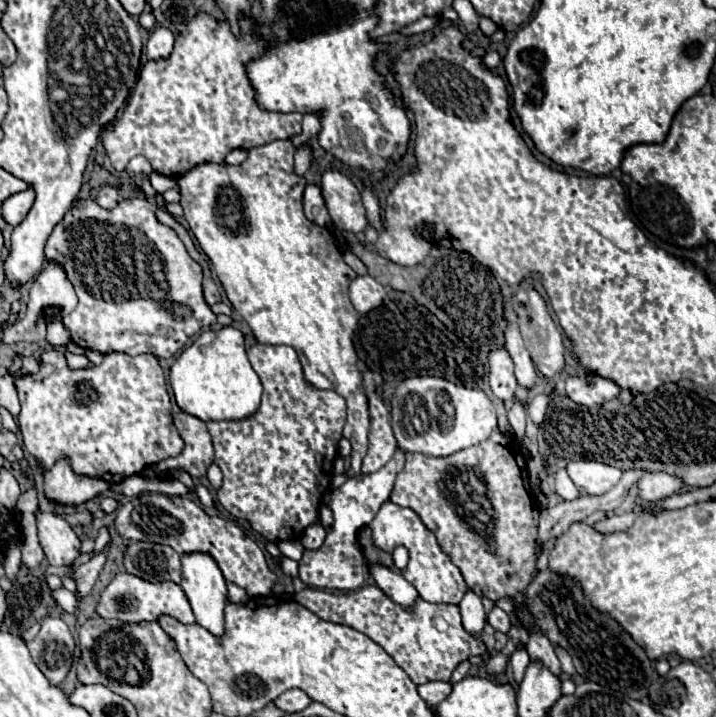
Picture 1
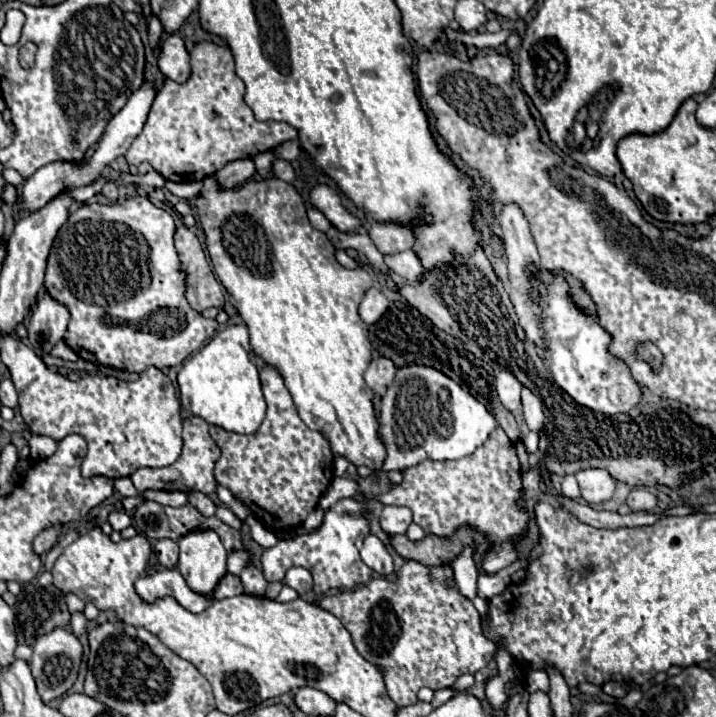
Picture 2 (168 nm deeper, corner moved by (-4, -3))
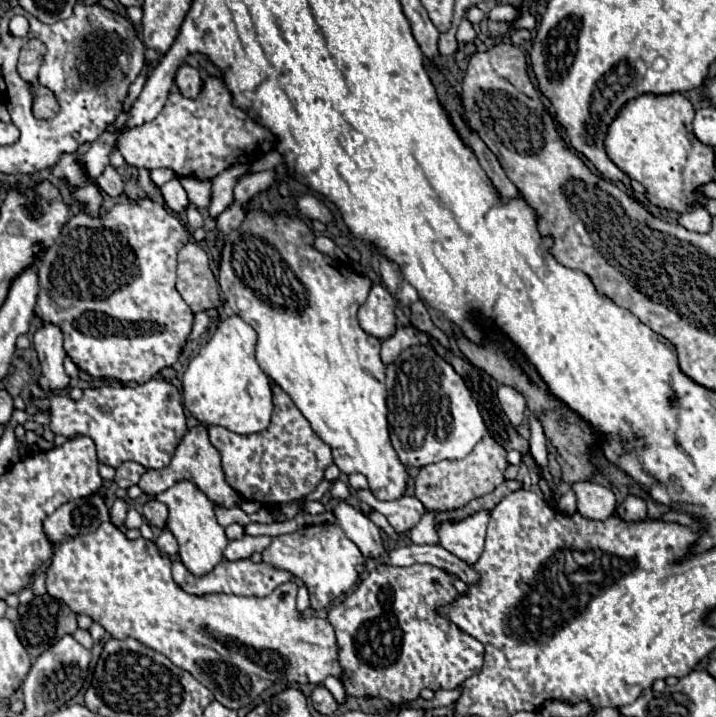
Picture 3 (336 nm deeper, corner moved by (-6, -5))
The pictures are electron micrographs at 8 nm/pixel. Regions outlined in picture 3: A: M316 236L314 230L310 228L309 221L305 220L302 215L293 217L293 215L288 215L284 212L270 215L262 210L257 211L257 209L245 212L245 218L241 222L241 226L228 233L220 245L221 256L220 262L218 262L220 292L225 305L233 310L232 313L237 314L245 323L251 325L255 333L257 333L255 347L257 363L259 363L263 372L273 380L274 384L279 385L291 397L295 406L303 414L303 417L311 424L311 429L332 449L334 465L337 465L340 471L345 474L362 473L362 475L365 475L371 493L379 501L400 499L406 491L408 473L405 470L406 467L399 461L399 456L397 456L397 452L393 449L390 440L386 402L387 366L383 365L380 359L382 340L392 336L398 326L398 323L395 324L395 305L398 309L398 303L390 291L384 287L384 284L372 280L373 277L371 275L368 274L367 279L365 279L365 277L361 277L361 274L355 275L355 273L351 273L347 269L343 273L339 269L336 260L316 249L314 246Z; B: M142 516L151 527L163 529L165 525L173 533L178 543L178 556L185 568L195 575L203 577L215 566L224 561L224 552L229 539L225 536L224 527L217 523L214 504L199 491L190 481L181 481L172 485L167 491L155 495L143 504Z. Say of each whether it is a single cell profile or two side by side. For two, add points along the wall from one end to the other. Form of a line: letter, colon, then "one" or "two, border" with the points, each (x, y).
A: two, border (375, 282), (364, 301), (358, 307), (356, 317), (358, 324), (366, 332), (381, 340)
B: two, border (153, 498), (161, 501), (167, 508), (166, 525)

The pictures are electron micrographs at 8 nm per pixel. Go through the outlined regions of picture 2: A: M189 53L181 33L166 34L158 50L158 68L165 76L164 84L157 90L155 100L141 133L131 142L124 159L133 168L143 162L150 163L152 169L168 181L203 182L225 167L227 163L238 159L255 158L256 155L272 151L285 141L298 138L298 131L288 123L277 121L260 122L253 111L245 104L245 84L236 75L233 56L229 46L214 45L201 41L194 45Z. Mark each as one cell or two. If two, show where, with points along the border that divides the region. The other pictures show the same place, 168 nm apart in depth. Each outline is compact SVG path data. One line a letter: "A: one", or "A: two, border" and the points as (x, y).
A: two, border (190, 53), (191, 74), (188, 78), (184, 82), (176, 82), (171, 78), (165, 78)

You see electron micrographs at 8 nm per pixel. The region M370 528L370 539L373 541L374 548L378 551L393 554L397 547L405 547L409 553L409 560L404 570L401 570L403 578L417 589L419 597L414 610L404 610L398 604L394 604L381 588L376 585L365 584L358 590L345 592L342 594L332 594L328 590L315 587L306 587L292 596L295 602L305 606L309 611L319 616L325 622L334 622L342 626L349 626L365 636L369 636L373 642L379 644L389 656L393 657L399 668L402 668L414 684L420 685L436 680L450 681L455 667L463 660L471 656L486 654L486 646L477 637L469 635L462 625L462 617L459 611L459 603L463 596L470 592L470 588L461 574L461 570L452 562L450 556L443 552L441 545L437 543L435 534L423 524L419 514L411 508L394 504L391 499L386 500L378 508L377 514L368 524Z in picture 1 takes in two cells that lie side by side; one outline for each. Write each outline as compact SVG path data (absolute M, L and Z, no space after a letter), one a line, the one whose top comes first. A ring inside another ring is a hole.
M391 499L386 500L378 508L377 514L368 527L370 528L370 539L378 551L393 554L397 547L406 548L409 560L406 568L401 570L400 574L417 589L422 600L430 603L459 605L463 596L470 592L461 570L452 562L450 556L443 552L441 545L437 543L435 534L423 524L415 510L394 504Z
M365 584L358 590L332 594L328 590L306 587L292 596L325 622L349 626L379 644L393 657L414 684L436 680L450 681L455 667L471 656L486 654L486 646L477 637L469 635L462 625L459 606L456 604L430 603L417 598L414 610L404 610L394 604L381 588Z

